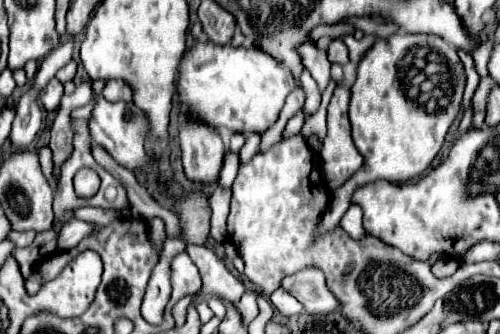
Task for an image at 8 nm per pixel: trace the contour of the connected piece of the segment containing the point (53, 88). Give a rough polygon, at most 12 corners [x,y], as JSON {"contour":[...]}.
{"contour":[[52,79],[40,93],[46,111],[58,111],[64,85]]}

